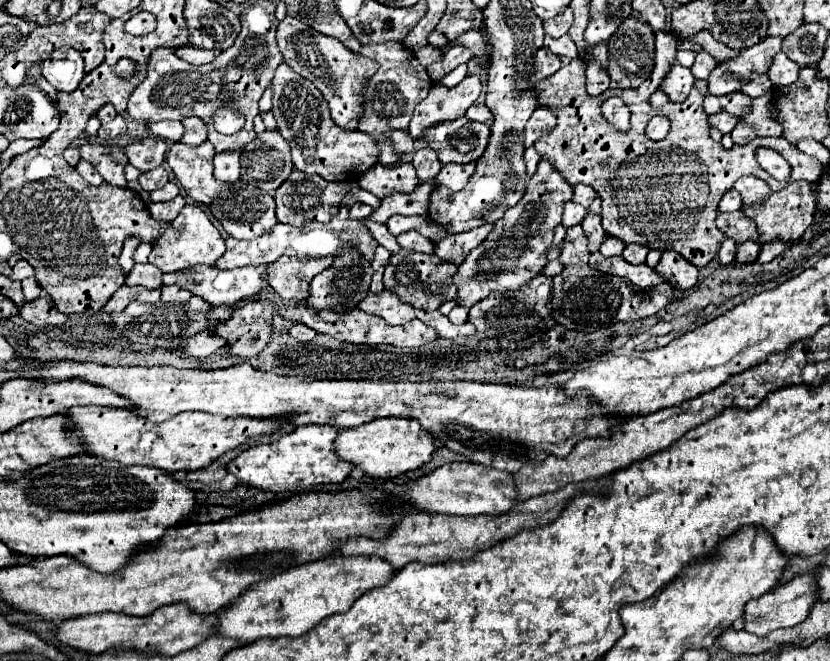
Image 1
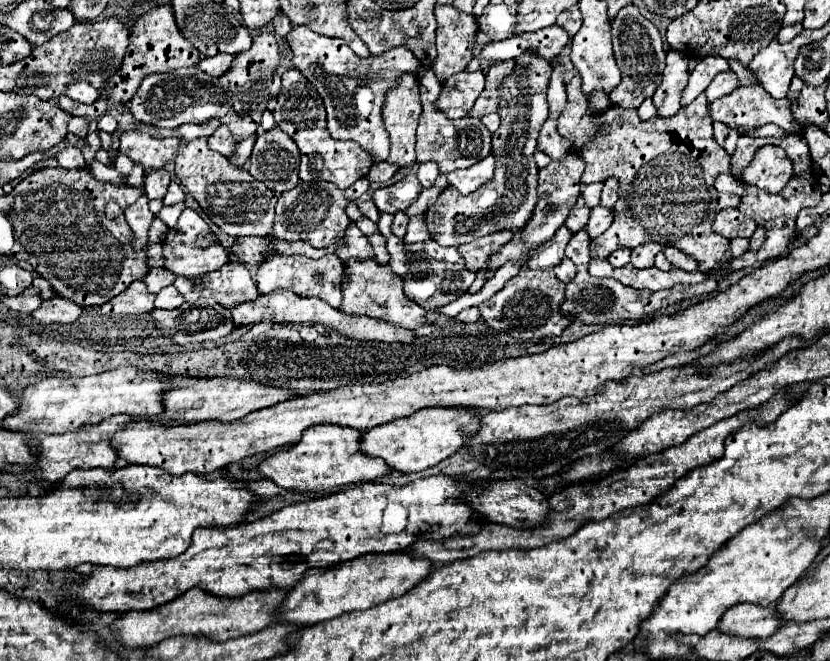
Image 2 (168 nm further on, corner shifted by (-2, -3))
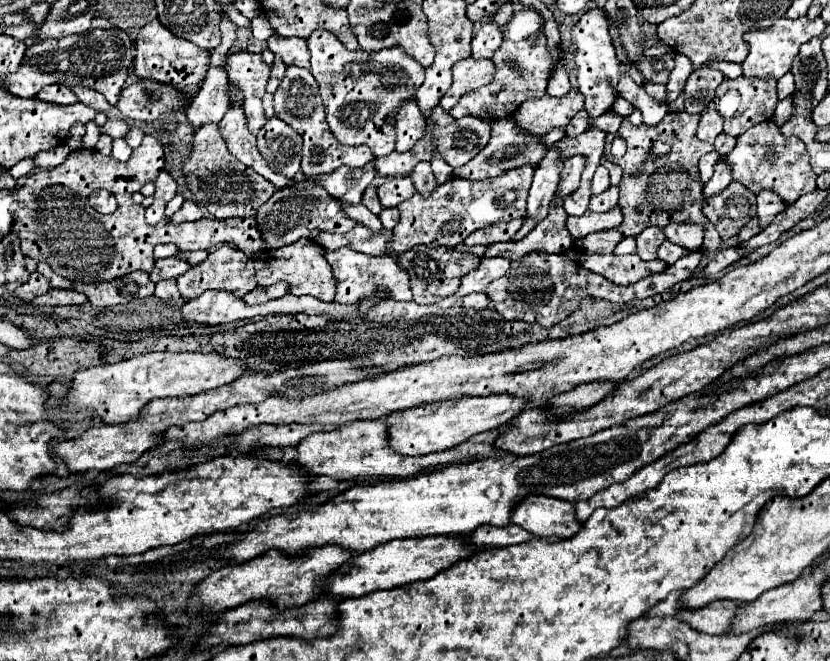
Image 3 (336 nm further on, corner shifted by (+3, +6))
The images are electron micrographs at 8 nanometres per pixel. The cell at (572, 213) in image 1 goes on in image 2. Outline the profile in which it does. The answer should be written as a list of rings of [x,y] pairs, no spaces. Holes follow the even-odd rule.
[[[579,196],[579,198],[577,198],[577,204],[573,206],[573,210],[571,210],[571,214],[569,214],[567,222],[565,222],[565,226],[567,226],[571,232],[579,232],[579,230],[583,230],[583,228],[587,226],[589,212],[591,212],[591,208],[587,208],[585,202],[583,202],[583,198]]]

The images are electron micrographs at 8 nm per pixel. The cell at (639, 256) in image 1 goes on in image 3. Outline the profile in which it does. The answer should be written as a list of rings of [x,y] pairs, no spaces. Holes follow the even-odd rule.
[[[650,227],[650,229],[644,229],[638,237],[636,237],[636,243],[638,243],[638,257],[642,257],[644,261],[648,259],[656,259],[656,251],[660,247],[660,243],[664,241],[664,233],[662,229],[658,227]]]

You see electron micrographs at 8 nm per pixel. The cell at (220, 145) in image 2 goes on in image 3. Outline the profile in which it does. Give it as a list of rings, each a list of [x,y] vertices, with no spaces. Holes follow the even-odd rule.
[[[228,109],[224,119],[220,121],[220,133],[226,141],[226,147],[230,149],[230,153],[242,161],[244,165],[252,167],[256,173],[260,173],[262,177],[266,177],[274,187],[286,187],[292,185],[294,179],[286,179],[280,173],[274,173],[266,161],[260,157],[258,149],[256,149],[256,135],[246,131],[246,117],[242,109]]]

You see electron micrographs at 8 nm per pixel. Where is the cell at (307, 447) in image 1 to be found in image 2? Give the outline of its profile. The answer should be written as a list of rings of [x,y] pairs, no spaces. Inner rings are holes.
[[[313,426],[303,434],[301,442],[289,450],[281,450],[259,464],[259,472],[287,490],[301,492],[329,492],[335,486],[349,486],[361,482],[373,482],[387,476],[391,468],[381,458],[369,458],[361,452],[361,432],[345,426]]]

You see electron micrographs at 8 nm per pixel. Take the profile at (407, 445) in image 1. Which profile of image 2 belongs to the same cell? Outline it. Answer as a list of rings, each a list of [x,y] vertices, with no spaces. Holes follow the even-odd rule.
[[[423,408],[407,418],[399,418],[387,424],[381,424],[363,434],[361,450],[371,458],[383,458],[397,472],[421,472],[439,464],[441,460],[455,454],[461,446],[467,444],[465,436],[477,434],[481,422],[473,410],[463,408]]]

